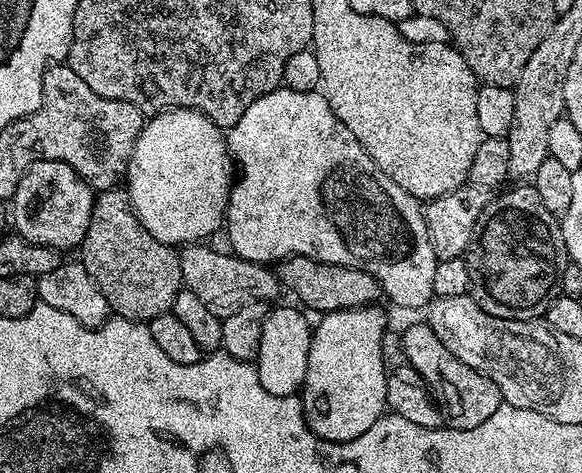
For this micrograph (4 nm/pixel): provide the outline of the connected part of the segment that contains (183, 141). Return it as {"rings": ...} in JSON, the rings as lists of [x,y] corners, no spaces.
{"rings":[[[172,108],[155,113],[143,125],[129,158],[126,193],[141,224],[157,241],[185,246],[205,241],[223,227],[233,181],[233,157],[223,129],[202,112]]]}

